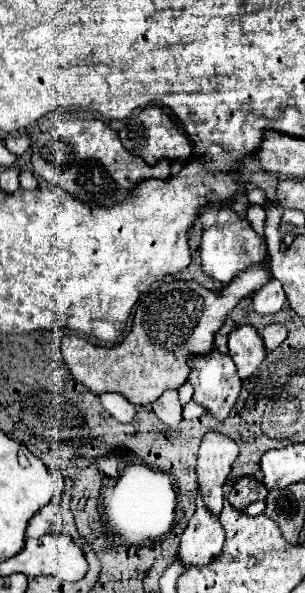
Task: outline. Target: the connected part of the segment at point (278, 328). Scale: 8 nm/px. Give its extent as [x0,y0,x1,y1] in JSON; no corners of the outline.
[261,324,287,350]

